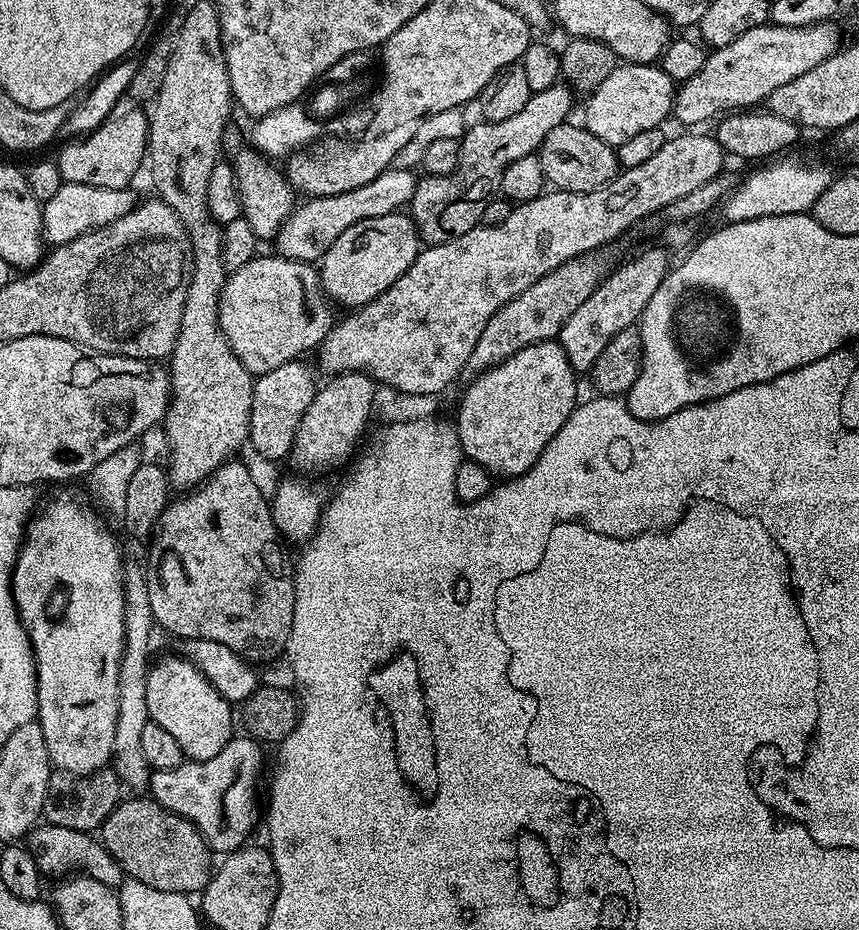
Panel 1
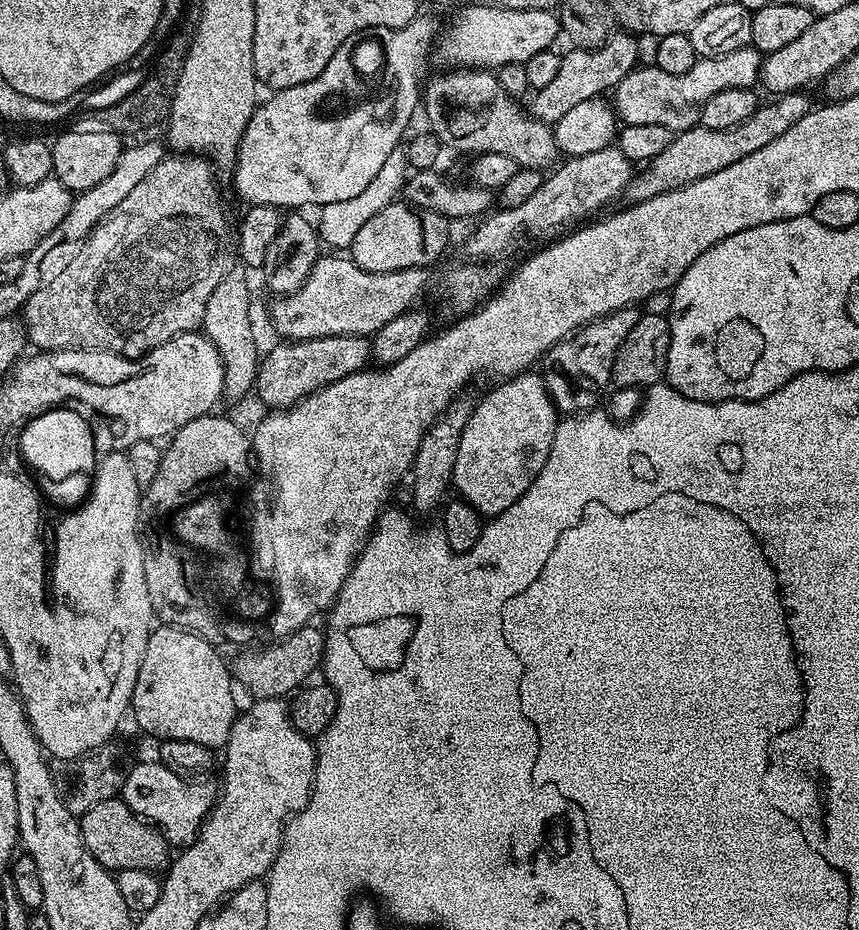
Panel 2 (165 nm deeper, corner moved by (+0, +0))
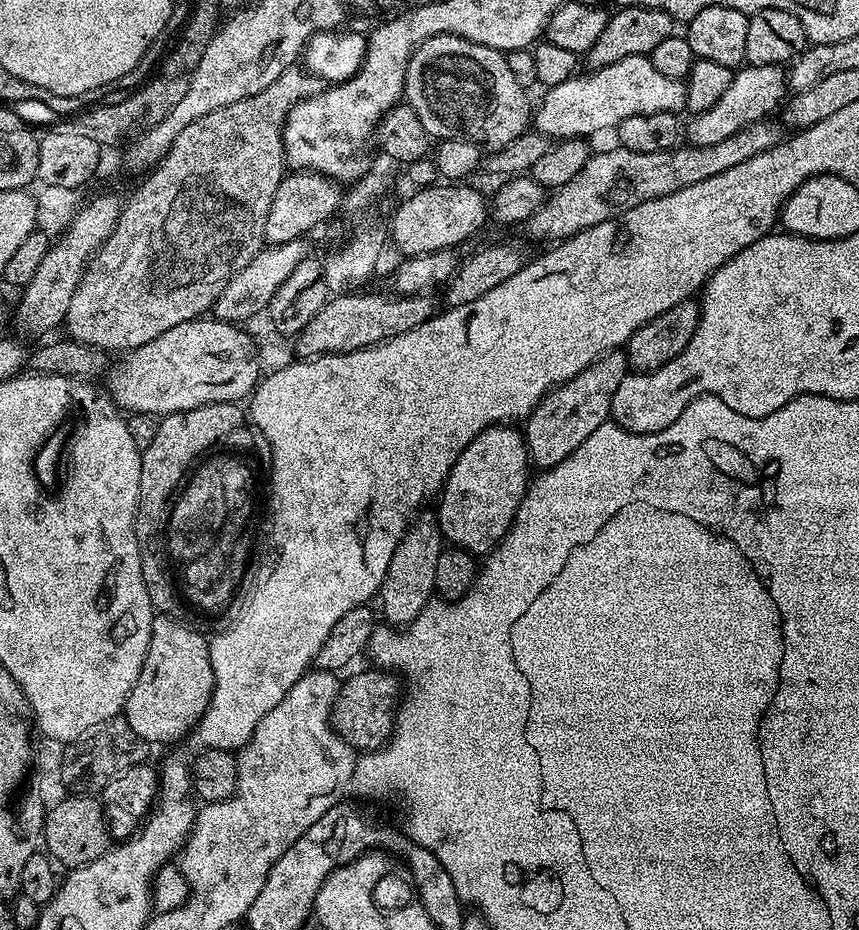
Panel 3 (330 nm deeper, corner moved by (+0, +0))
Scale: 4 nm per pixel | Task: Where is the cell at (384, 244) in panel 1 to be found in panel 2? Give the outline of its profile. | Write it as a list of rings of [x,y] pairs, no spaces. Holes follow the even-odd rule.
[[[393,202],[378,210],[378,214],[358,230],[350,249],[350,259],[362,266],[362,270],[371,272],[432,266],[448,248],[448,228],[448,219],[442,214],[434,214],[434,210],[415,208],[407,202]]]

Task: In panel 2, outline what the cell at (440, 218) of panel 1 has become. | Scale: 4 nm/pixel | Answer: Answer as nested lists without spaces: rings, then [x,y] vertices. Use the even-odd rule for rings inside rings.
[[[627,30],[612,32],[608,41],[597,48],[573,47],[572,52],[564,52],[560,57],[558,75],[547,86],[535,89],[531,97],[531,115],[549,126],[555,126],[558,118],[564,117],[574,106],[581,102],[594,100],[611,93],[626,74],[630,74],[641,63],[640,44],[635,35]]]

